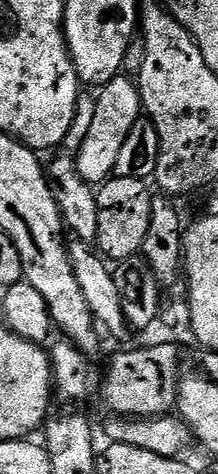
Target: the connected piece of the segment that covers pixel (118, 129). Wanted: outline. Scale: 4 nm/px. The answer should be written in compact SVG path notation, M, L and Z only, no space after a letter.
M120 75L112 79L110 83L98 90L99 102L95 105L95 114L87 125L87 134L79 145L79 153L74 154L77 171L81 171L81 177L90 183L92 187L98 187L104 181L110 181L117 159L121 155L121 147L125 147L125 139L129 139L129 131L141 119L144 112L143 96L139 94L138 84L131 81L127 75Z

